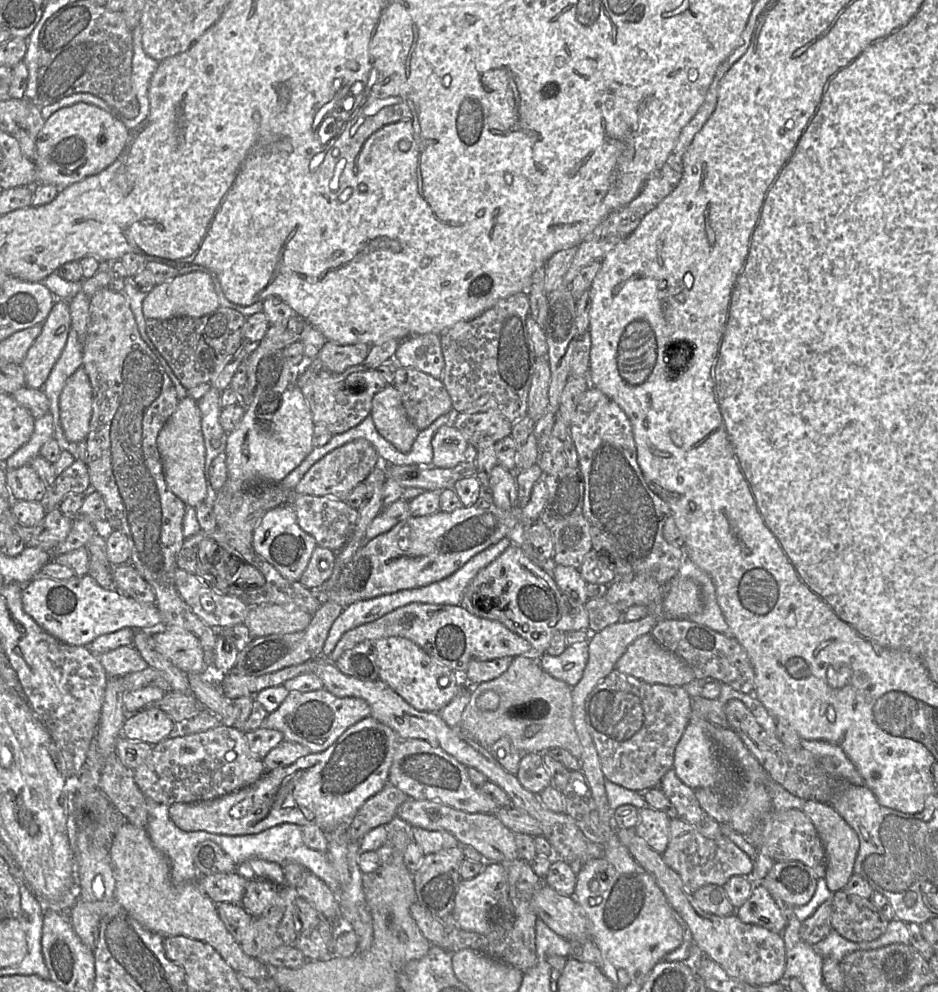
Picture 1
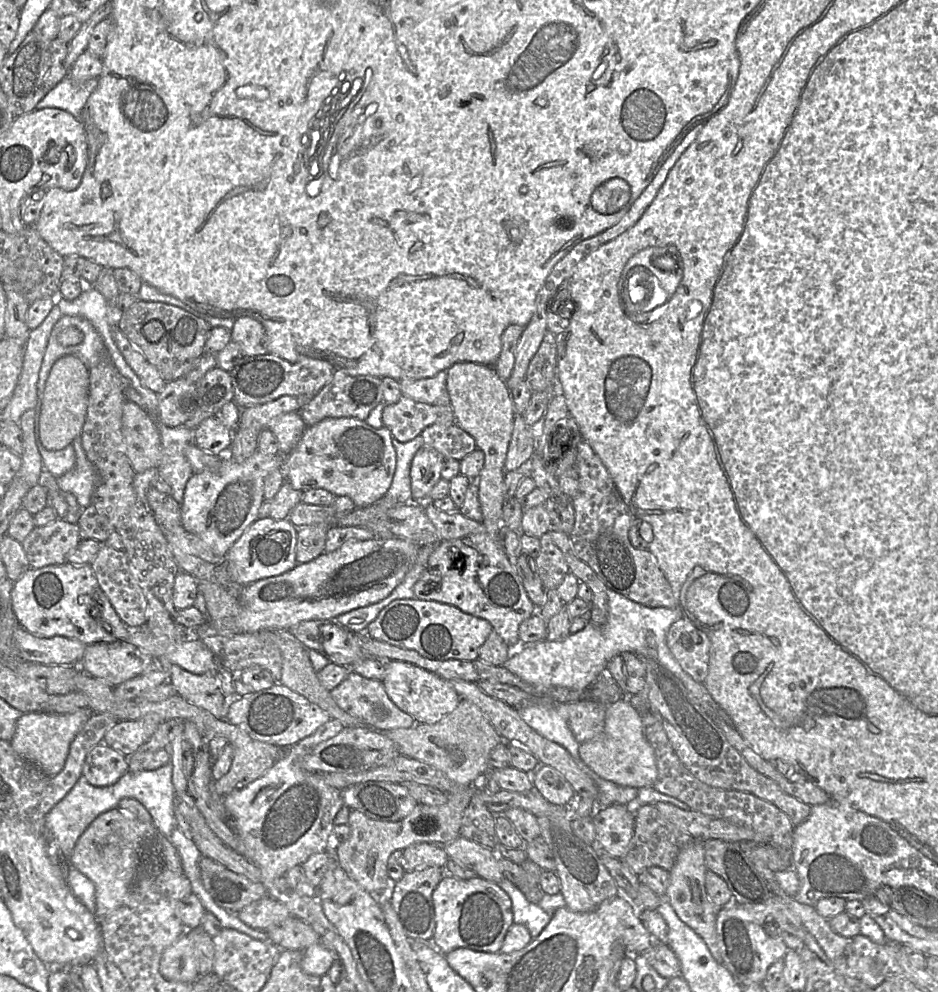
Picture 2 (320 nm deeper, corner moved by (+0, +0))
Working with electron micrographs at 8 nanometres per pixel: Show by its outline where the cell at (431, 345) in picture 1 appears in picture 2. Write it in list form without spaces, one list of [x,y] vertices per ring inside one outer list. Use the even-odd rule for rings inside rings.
[[[447,370],[438,372],[431,378],[404,379],[399,381],[402,395],[415,401],[432,405],[449,405]]]

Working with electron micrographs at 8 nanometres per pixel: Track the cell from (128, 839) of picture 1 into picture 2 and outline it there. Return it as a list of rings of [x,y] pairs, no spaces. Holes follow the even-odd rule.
[[[118,806],[97,816],[78,838],[69,864],[93,882],[96,899],[94,915],[97,920],[107,916],[122,904],[135,879],[141,850],[152,838],[158,841],[169,867],[183,873],[180,856],[168,837],[160,833],[152,822],[141,822],[121,811]]]

